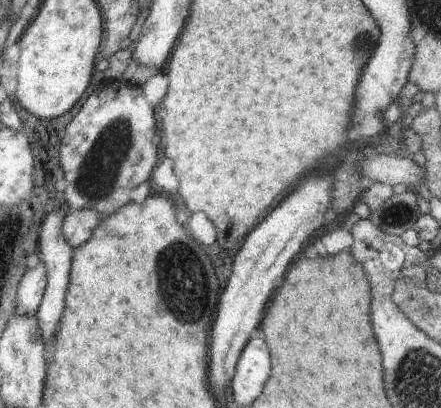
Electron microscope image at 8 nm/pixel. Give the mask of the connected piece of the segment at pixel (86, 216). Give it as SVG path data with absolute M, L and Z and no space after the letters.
M92 208L70 210L64 218L62 226L65 240L73 249L80 244L86 243L90 239L92 232L98 227L100 220L99 211Z

